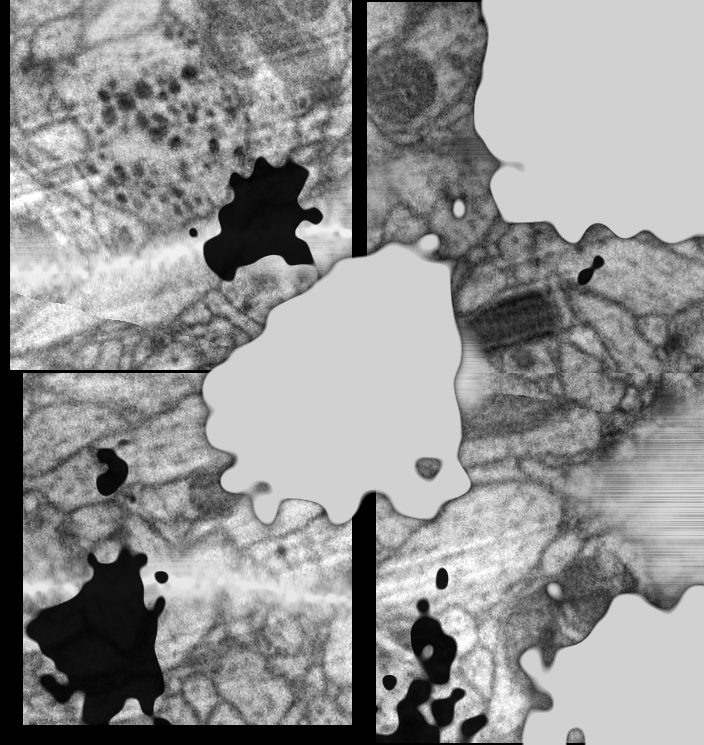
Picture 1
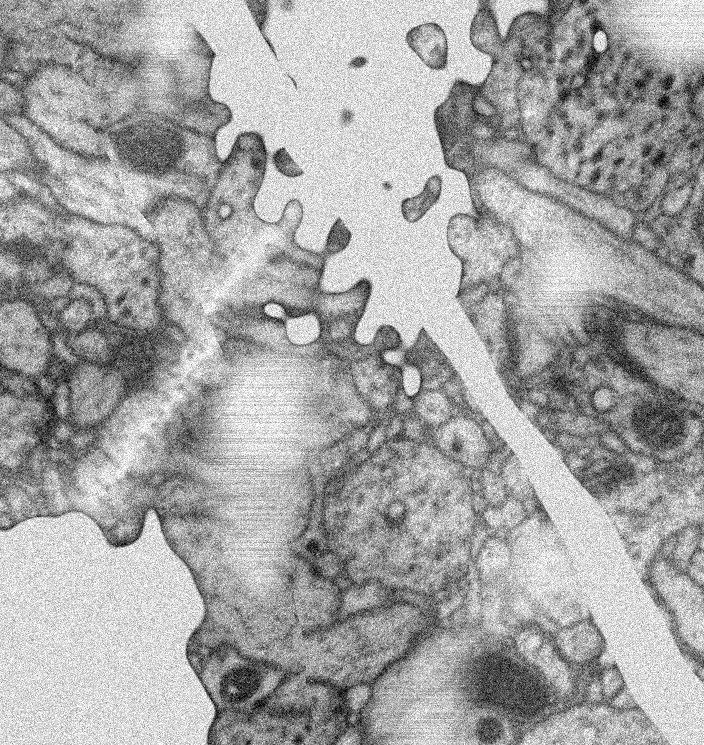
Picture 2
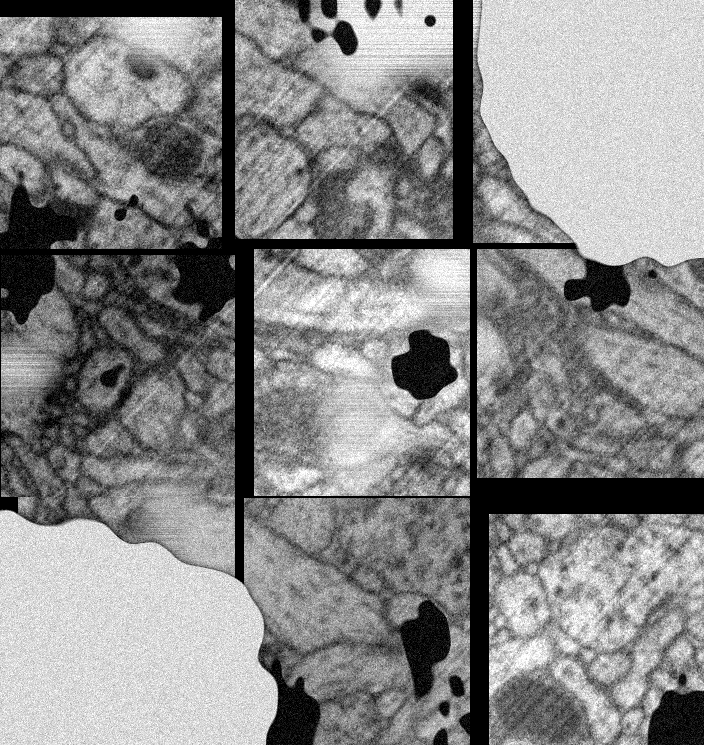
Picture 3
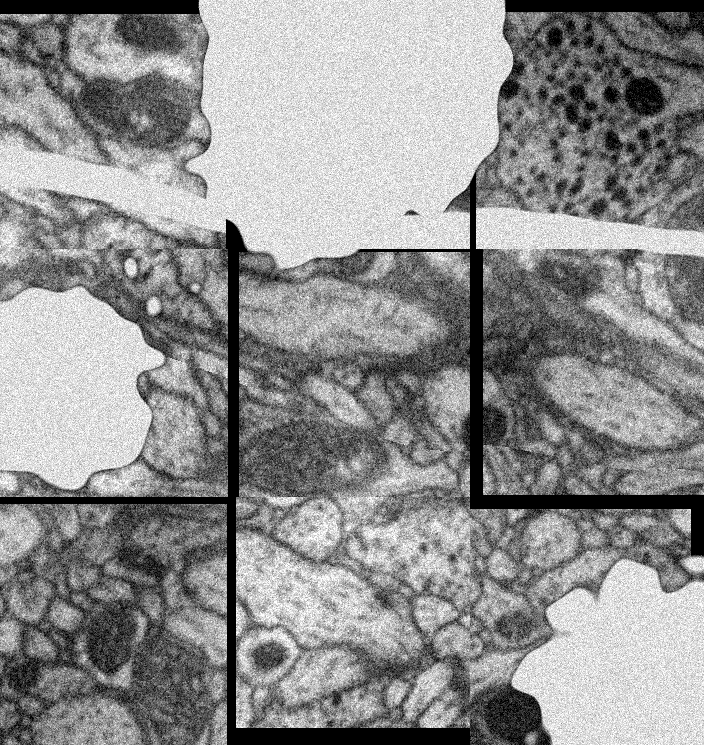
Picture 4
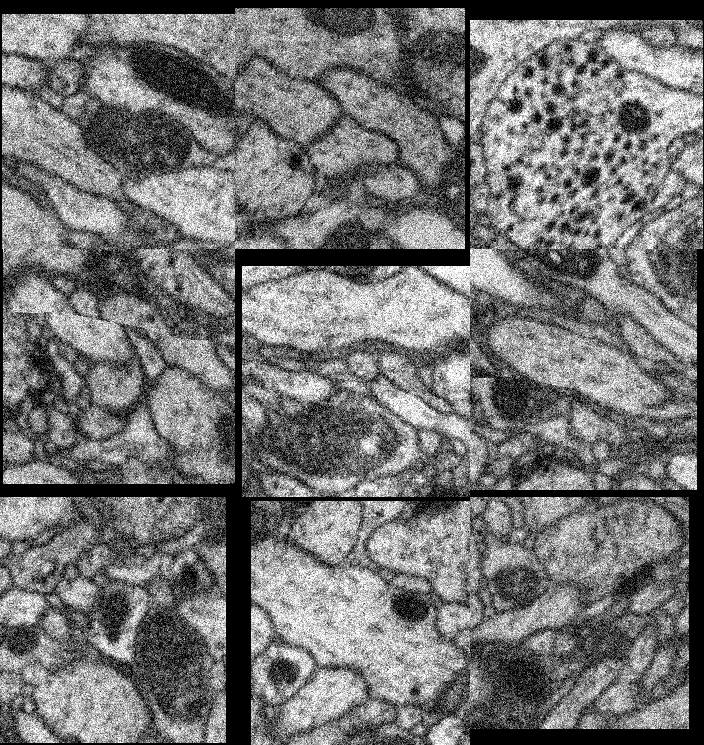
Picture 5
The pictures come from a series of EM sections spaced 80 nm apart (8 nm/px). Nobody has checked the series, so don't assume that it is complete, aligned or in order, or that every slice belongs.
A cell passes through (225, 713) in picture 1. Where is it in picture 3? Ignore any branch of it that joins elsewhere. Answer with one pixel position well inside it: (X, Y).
(157, 400)

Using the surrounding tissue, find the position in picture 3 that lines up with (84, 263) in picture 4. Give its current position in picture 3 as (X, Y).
(109, 268)

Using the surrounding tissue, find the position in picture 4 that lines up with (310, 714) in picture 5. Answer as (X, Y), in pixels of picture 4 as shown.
(294, 698)

